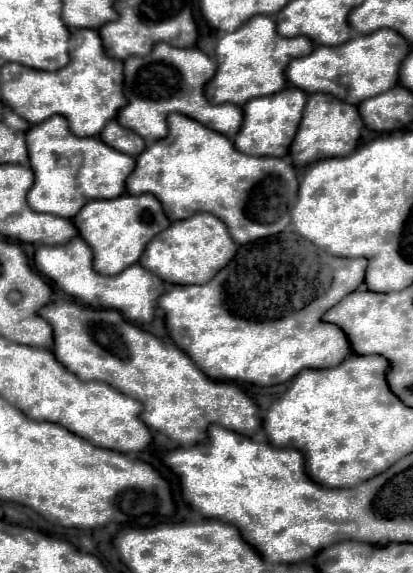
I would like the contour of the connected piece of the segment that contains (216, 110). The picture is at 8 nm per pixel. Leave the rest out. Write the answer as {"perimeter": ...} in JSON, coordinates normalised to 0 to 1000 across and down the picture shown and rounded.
{"perimeter":[[[378,73],[354,98],[315,98],[300,105],[300,168],[305,185],[286,192],[286,216],[344,237],[354,248],[397,241],[402,199],[436,195],[508,227],[552,241],[586,216],[586,192],[567,182],[508,182],[494,168],[494,147],[518,133],[518,108],[479,84],[421,84],[402,73]]]}

